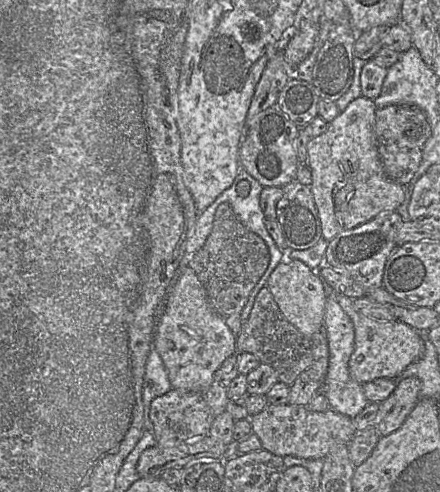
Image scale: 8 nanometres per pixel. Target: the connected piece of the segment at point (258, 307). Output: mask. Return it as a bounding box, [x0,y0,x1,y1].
[236,287,313,386]

